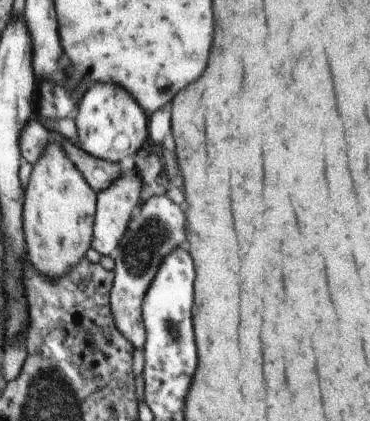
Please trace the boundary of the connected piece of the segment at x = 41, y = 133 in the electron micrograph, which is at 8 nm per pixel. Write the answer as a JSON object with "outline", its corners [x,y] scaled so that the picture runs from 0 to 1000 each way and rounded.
{"outline":[[[103,276],[81,280],[54,318],[59,378],[81,390],[97,390],[103,375],[114,375],[114,361],[130,347],[135,330],[138,314],[108,292]]]}

